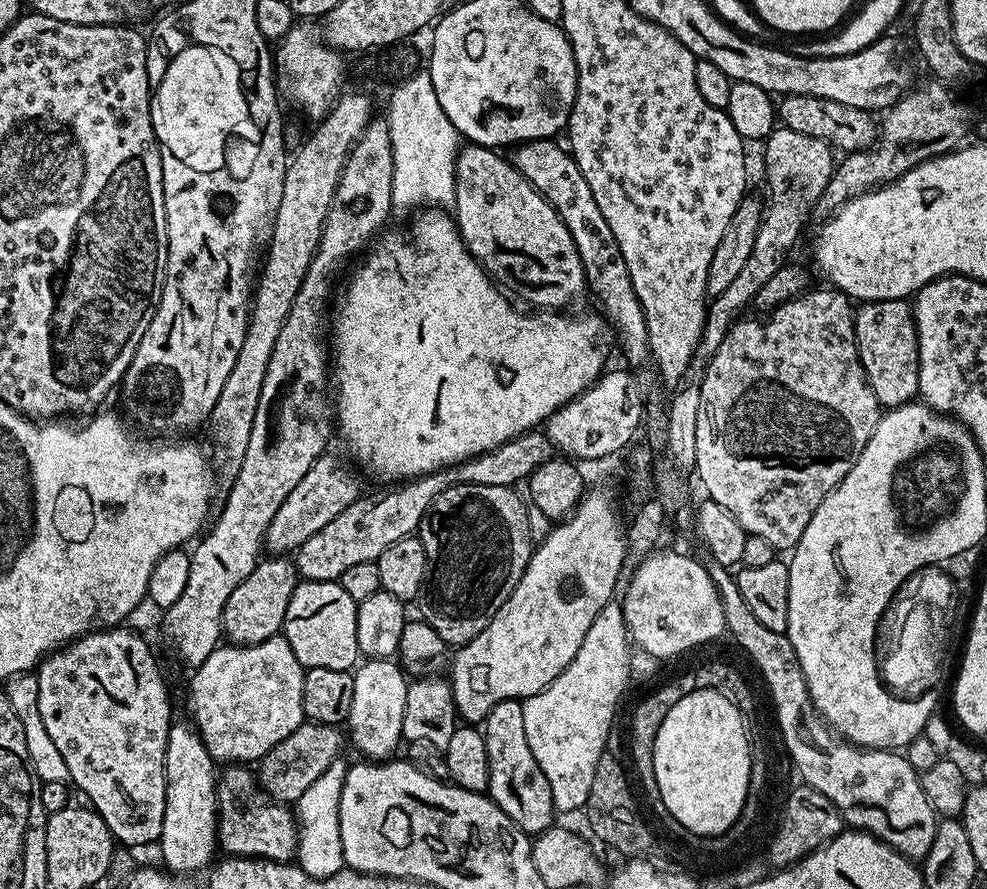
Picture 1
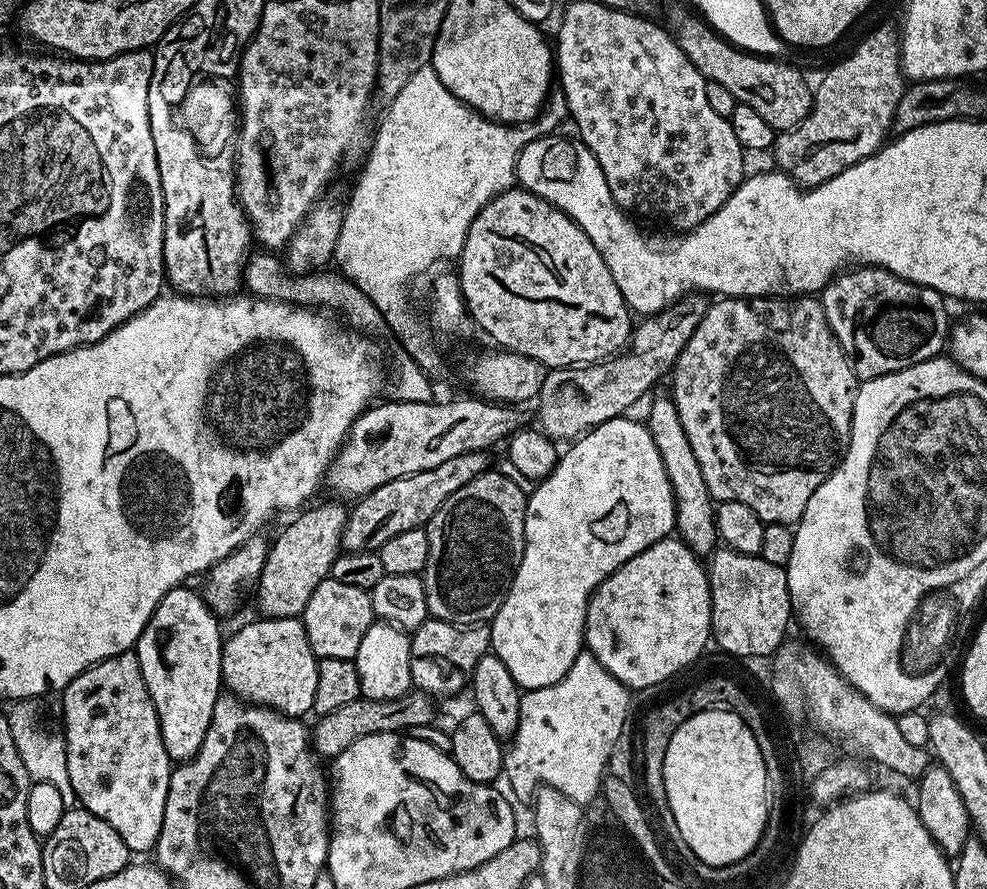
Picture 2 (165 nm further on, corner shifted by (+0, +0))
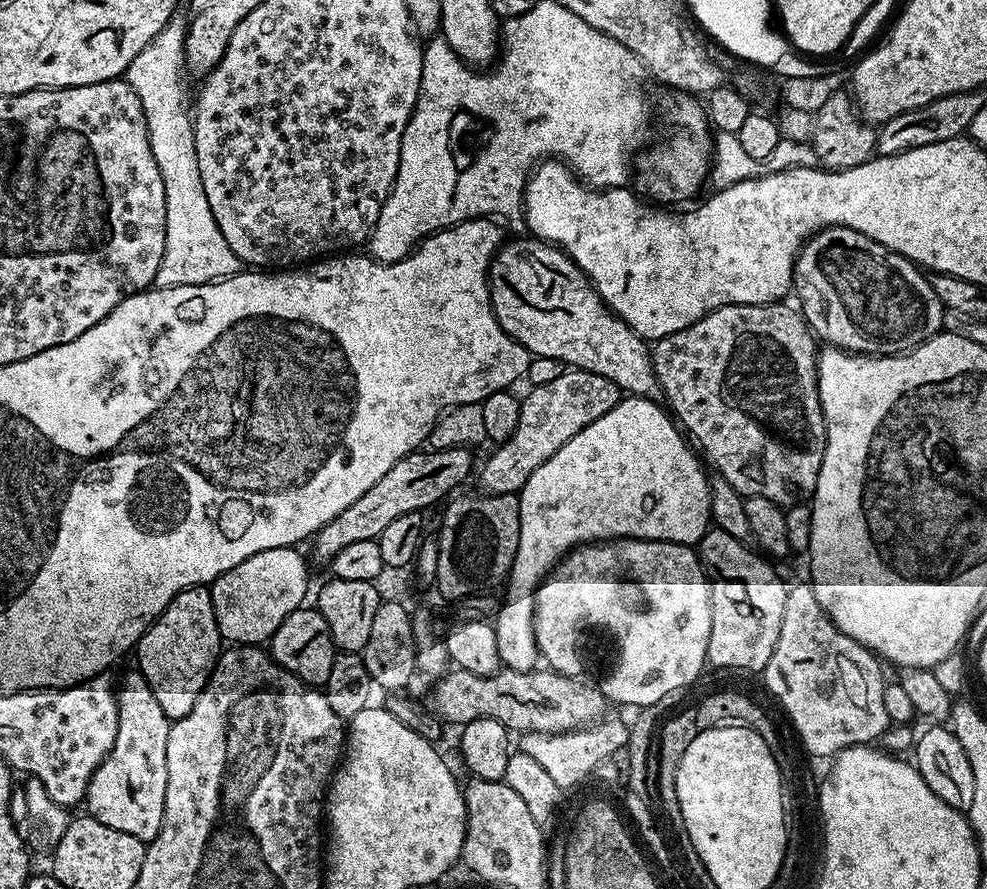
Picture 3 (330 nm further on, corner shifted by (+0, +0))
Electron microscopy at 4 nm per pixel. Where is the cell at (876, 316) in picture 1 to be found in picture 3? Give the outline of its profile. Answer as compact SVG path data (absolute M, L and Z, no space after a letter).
M825 226L821 232L808 237L796 258L792 283L794 296L798 299L816 300L812 309L806 312L809 328L825 345L841 348L844 352L862 356L898 356L926 343L945 327L946 309L938 294L934 294L931 279L905 256L891 252L853 228Z

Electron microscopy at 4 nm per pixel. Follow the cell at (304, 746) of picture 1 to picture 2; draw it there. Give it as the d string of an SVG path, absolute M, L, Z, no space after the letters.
M410 690L405 696L393 700L359 699L342 706L342 710L334 710L330 714L319 717L310 732L310 739L317 756L335 758L346 750L346 746L354 746L358 738L366 738L366 734L390 734L391 732L407 733L414 726L426 726L437 719L433 697L424 692Z

